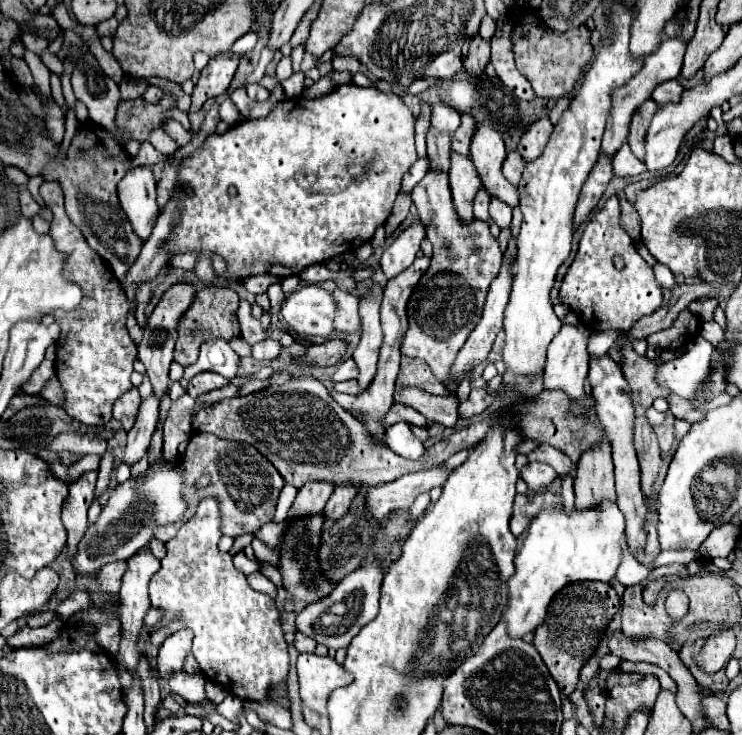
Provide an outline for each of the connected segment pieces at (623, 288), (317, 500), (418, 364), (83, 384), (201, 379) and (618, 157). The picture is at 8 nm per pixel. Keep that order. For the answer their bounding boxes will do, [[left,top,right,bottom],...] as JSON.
[[560,197,662,333],[288,483,334,519],[396,357,448,395],[40,183,136,427],[188,371,230,397],[612,145,646,177]]

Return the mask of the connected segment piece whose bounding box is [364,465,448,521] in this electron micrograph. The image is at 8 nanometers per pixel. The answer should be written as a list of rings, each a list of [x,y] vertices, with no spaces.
[[[440,465],[440,467],[426,469],[426,471],[404,475],[396,481],[390,481],[378,487],[366,487],[364,489],[364,509],[376,521],[382,521],[394,509],[404,509],[404,507],[408,509],[420,493],[430,491],[436,485],[444,485],[446,479],[448,475]]]

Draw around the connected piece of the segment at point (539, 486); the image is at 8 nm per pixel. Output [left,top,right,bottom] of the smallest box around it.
[520,463,558,491]

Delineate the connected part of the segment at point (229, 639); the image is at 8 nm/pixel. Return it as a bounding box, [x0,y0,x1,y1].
[150,499,290,701]

